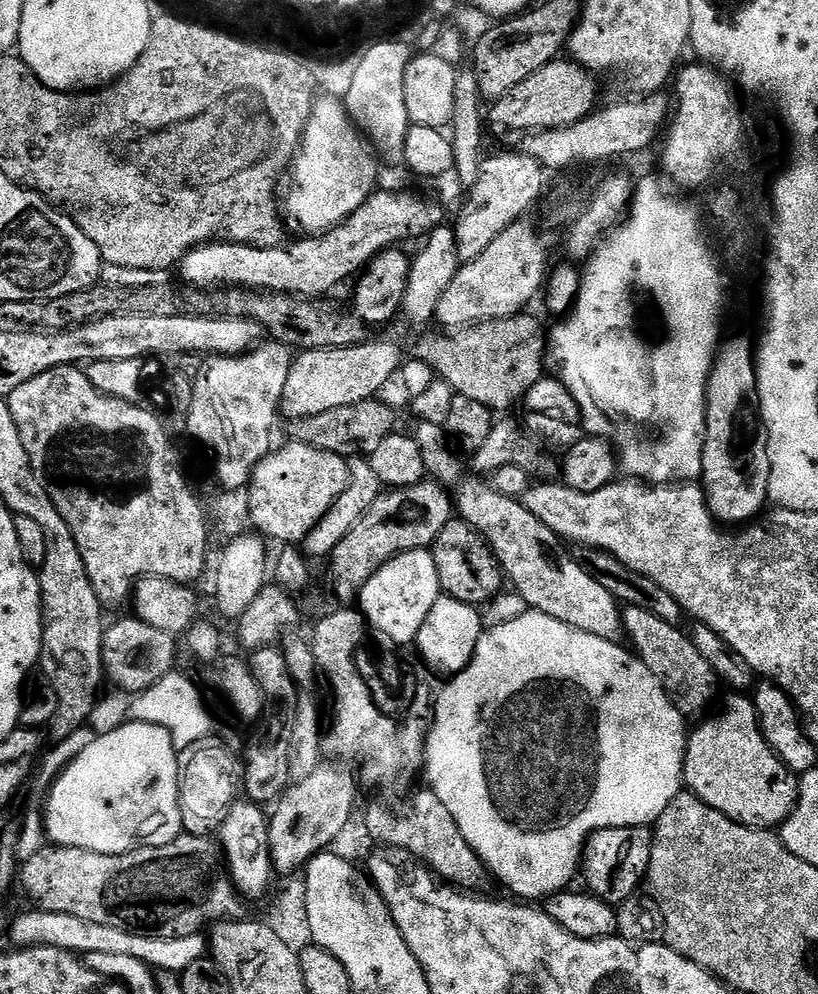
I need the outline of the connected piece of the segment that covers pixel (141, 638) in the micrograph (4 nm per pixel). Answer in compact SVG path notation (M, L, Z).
M128 614L125 620L116 620L107 625L104 630L104 654L106 657L106 676L113 680L117 689L128 694L145 692L150 686L165 680L173 675L176 664L176 640L177 637L166 630L158 630L158 626L150 626L146 622L137 620L135 615Z

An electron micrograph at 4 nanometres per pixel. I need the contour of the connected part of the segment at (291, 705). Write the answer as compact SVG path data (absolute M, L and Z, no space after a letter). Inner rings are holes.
M269 646L266 648L262 648L256 651L253 651L253 656L250 656L250 667L252 670L252 673L256 675L256 680L260 684L260 689L262 690L262 694L264 695L264 711L260 717L259 720L255 721L254 727L256 728L252 732L252 737L248 740L248 749L244 752L244 760L242 756L242 788L244 791L244 788L246 791L247 799L253 800L254 803L259 804L261 806L268 806L271 805L273 802L280 799L281 796L284 794L285 788L289 787L290 784L290 777L288 774L288 767L290 766L290 758L288 757L288 734L290 731L290 724L289 721L291 721L292 717L296 715L296 701L298 699L298 689L296 687L296 679L292 677L290 674L290 670L286 666L286 658L284 657L283 651L279 647L276 646Z

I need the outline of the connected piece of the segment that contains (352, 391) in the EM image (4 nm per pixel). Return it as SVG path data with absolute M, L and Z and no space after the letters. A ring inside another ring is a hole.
M392 340L360 343L353 343L351 348L310 348L301 351L293 359L286 378L286 390L282 390L281 417L288 422L310 418L314 414L326 414L326 410L338 410L380 394L388 379L395 377L402 367L400 348Z

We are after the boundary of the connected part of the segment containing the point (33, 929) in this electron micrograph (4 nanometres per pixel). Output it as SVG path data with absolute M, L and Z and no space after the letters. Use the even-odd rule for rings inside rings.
M33 910L26 912L10 924L12 940L17 949L41 948L50 946L58 950L75 952L87 958L90 954L130 954L130 958L138 958L149 968L162 972L177 974L186 970L186 966L194 966L194 962L205 959L210 952L210 944L203 935L186 938L142 938L138 934L130 934L126 930L114 930L114 926L98 926L98 922L86 922L86 918L74 918L74 914L54 914Z

